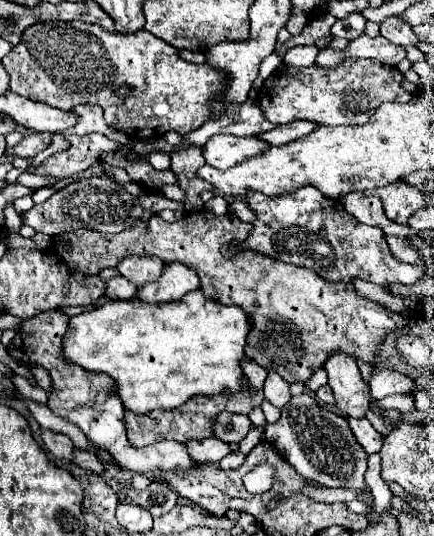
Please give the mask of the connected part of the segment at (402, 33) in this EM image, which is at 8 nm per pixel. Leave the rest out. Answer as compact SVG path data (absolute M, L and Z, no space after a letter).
M396 16L386 18L380 24L380 30L392 44L398 44L398 46L418 46L418 36L412 32L410 26L402 26L402 22L398 22Z

